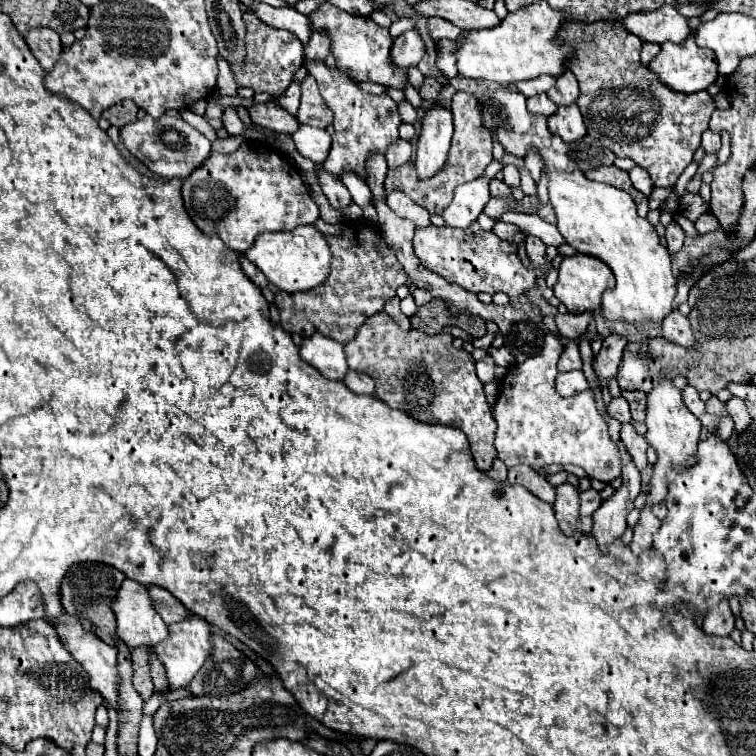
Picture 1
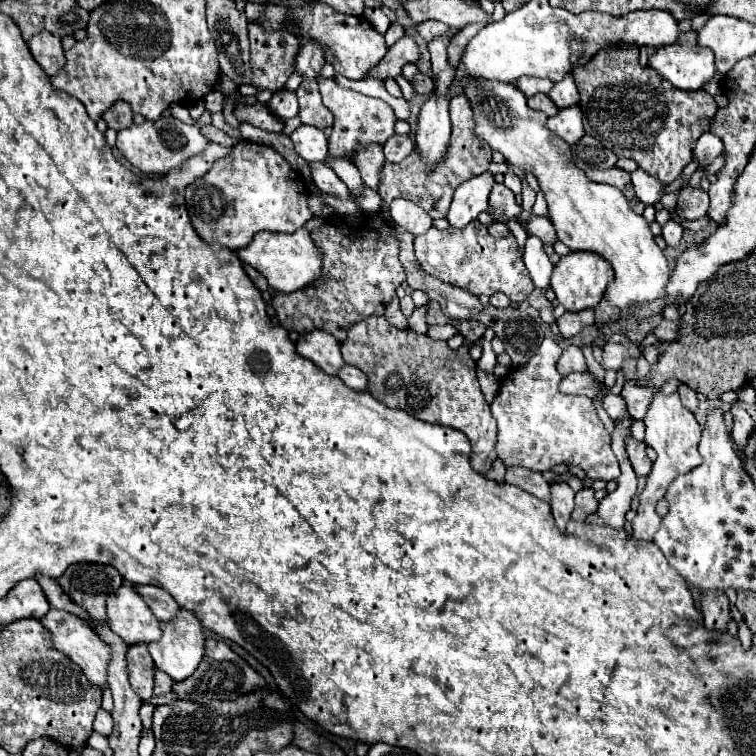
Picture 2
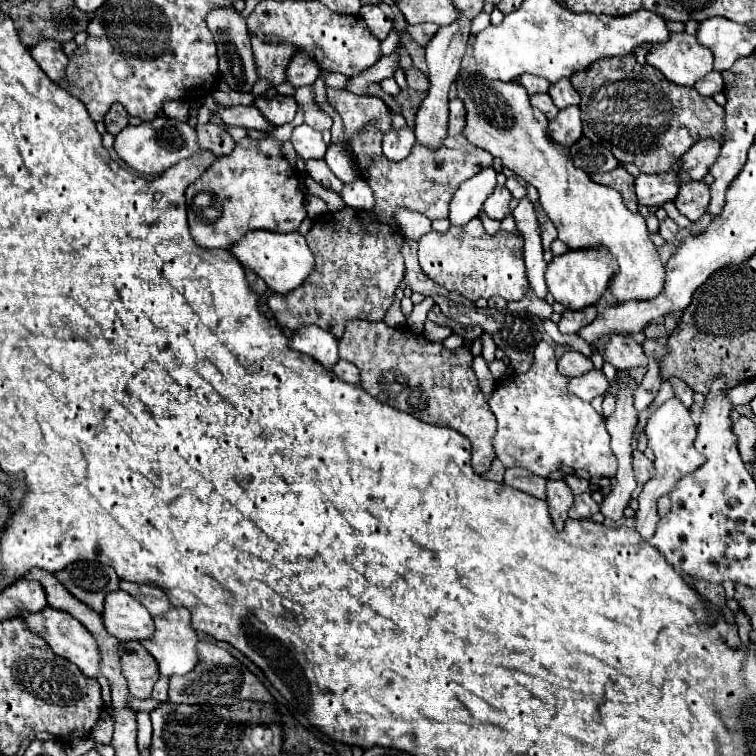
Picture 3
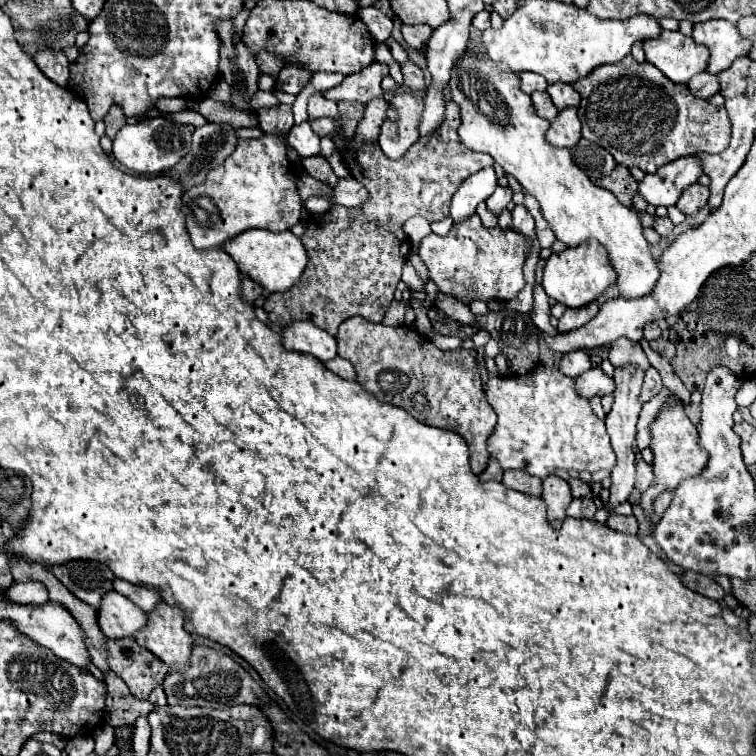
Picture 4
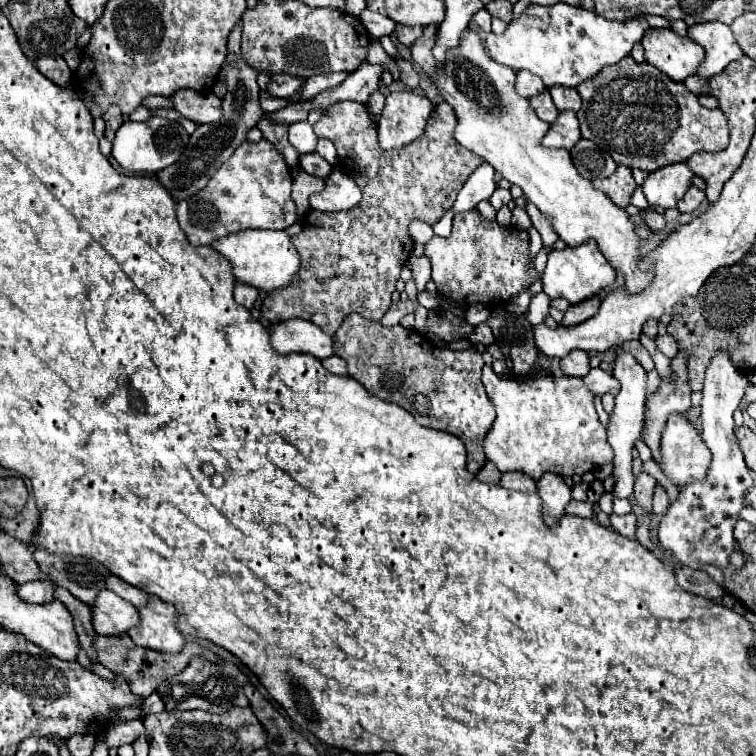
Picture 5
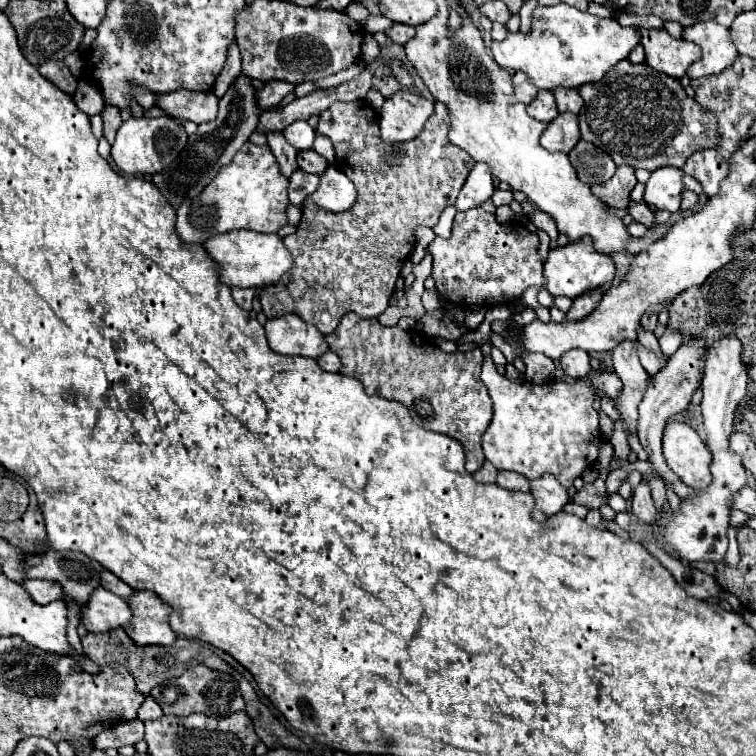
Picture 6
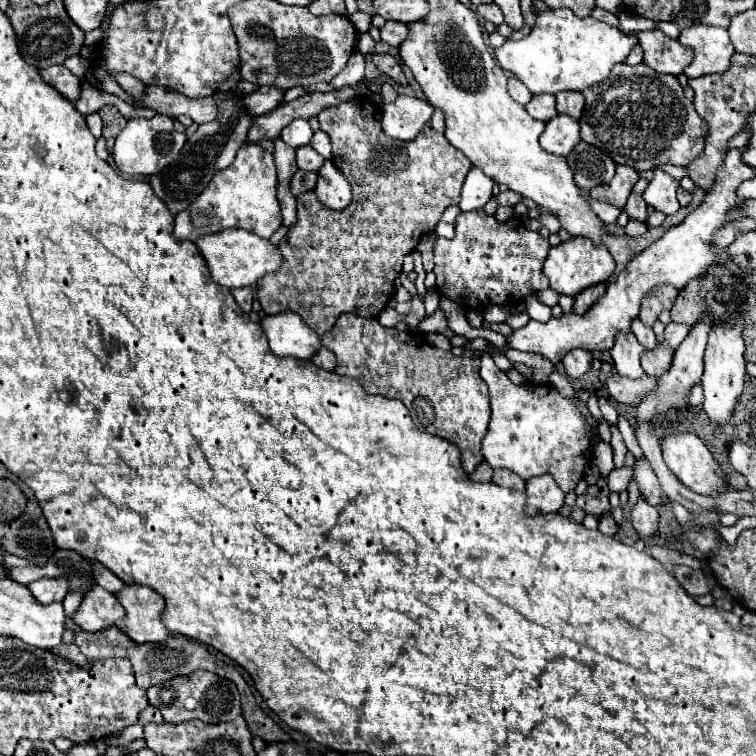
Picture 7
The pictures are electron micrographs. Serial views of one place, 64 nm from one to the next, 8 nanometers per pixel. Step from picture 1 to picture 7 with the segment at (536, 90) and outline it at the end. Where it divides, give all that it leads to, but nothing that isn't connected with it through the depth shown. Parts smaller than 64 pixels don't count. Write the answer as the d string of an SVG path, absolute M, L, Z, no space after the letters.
M510 78L508 80L508 92L510 92L510 96L518 102L518 104L526 104L526 102L530 102L530 98L532 98L532 92L518 80L518 78Z

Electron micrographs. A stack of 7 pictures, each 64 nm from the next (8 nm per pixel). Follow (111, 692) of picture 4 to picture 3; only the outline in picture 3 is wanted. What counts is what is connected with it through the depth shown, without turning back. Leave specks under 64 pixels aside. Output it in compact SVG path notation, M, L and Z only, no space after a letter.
M134 696L128 698L128 708L132 708L134 712L152 712L158 704L159 702L152 700L152 698L148 698L148 700L138 700Z

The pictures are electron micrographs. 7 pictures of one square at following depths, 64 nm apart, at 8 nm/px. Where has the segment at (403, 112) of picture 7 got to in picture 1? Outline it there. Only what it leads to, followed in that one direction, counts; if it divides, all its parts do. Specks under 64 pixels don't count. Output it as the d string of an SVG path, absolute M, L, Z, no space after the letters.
M394 140L394 144L390 144L390 148L386 150L386 160L388 160L388 166L390 168L398 168L400 164L408 162L412 156L412 146L408 140Z

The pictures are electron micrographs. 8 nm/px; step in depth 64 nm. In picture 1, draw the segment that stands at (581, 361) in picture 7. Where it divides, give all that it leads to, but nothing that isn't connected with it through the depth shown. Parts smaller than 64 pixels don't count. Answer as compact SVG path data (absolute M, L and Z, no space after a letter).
M570 342L560 360L558 360L558 372L570 372L570 370L582 370L582 358L580 358L580 352L578 352L578 346L574 342Z

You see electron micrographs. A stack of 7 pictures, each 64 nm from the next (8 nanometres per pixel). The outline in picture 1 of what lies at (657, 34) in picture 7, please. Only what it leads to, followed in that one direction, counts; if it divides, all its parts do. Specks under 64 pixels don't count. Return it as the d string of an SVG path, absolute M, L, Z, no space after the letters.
M690 34L682 44L672 44L672 42L662 44L660 54L650 62L648 68L658 76L660 82L664 82L666 86L674 88L676 92L684 92L684 94L706 90L718 76L718 64L716 64L714 52L710 52L710 48L696 46L694 34Z

